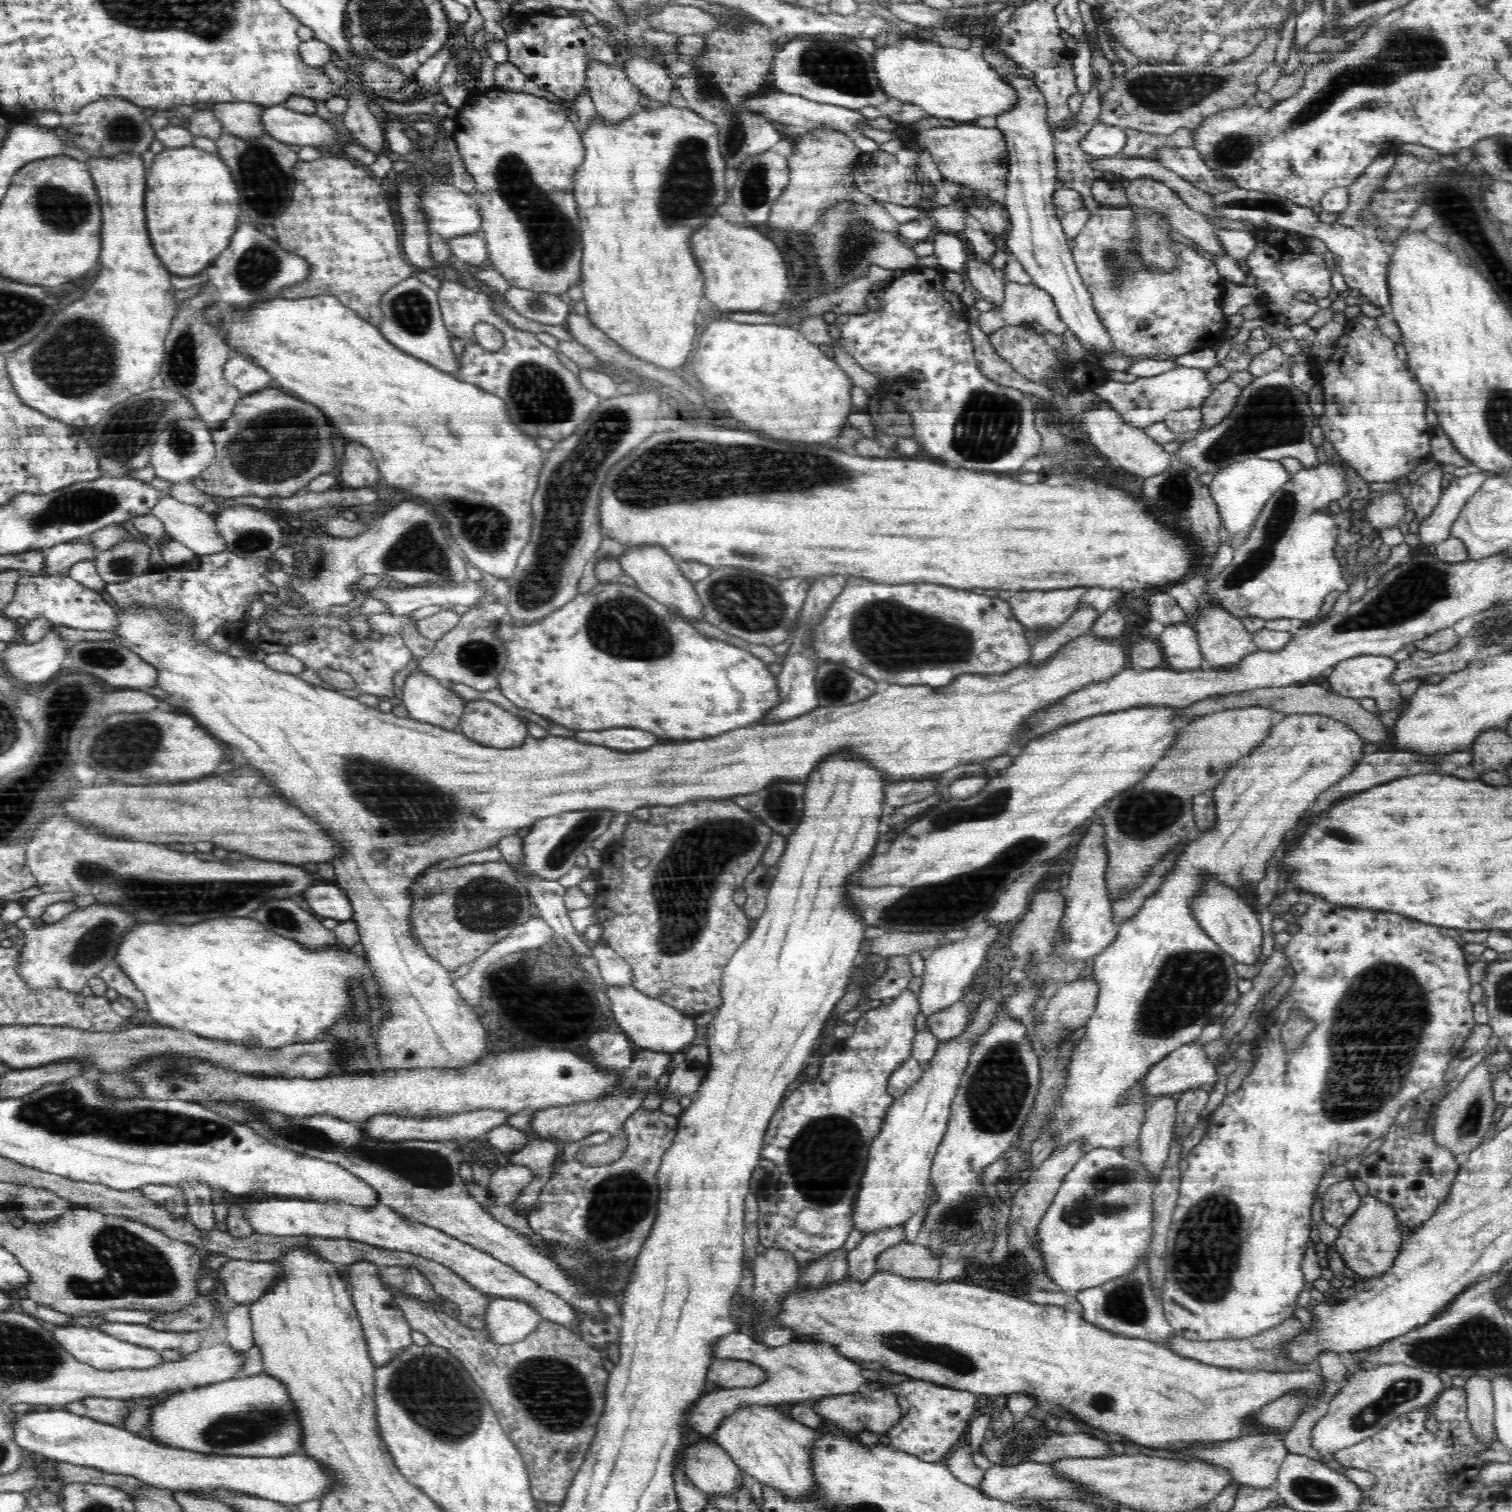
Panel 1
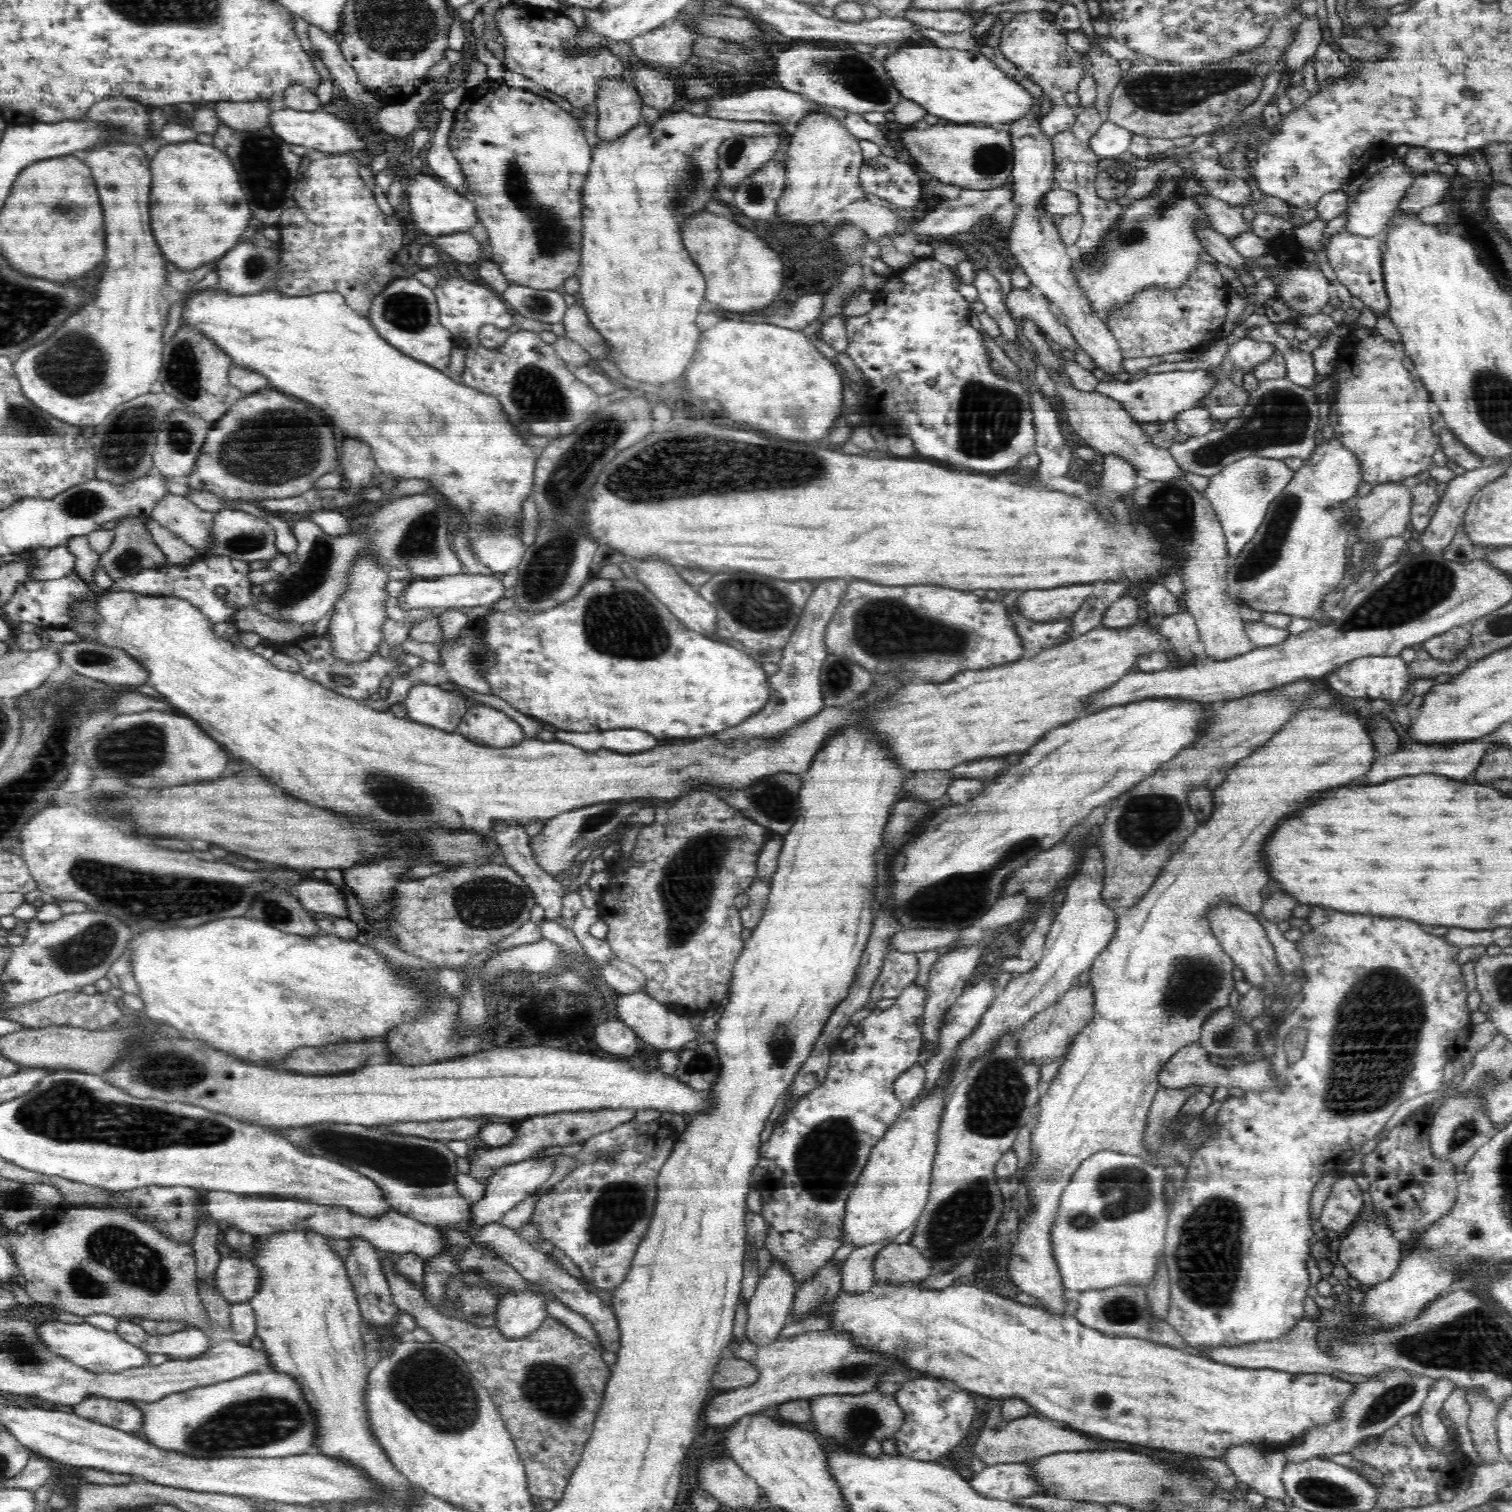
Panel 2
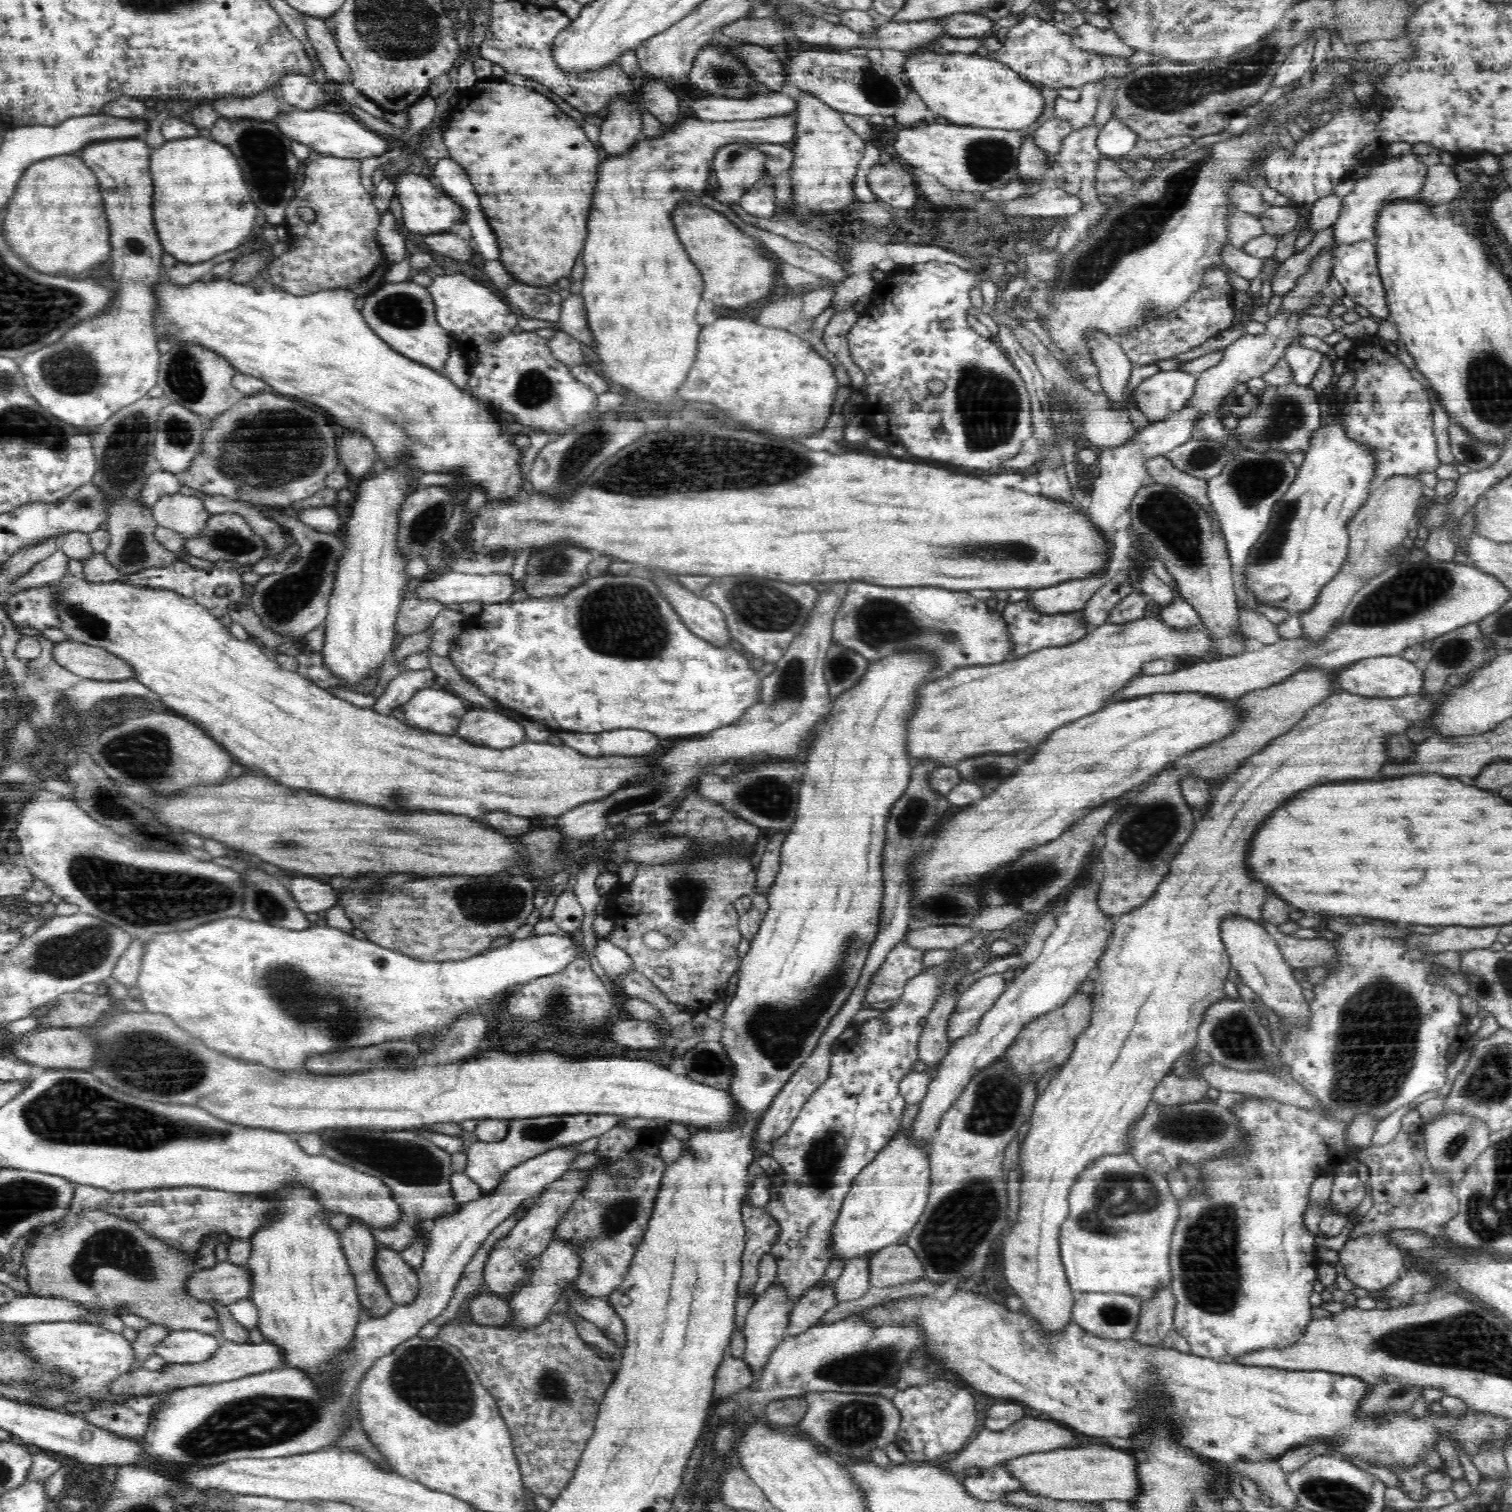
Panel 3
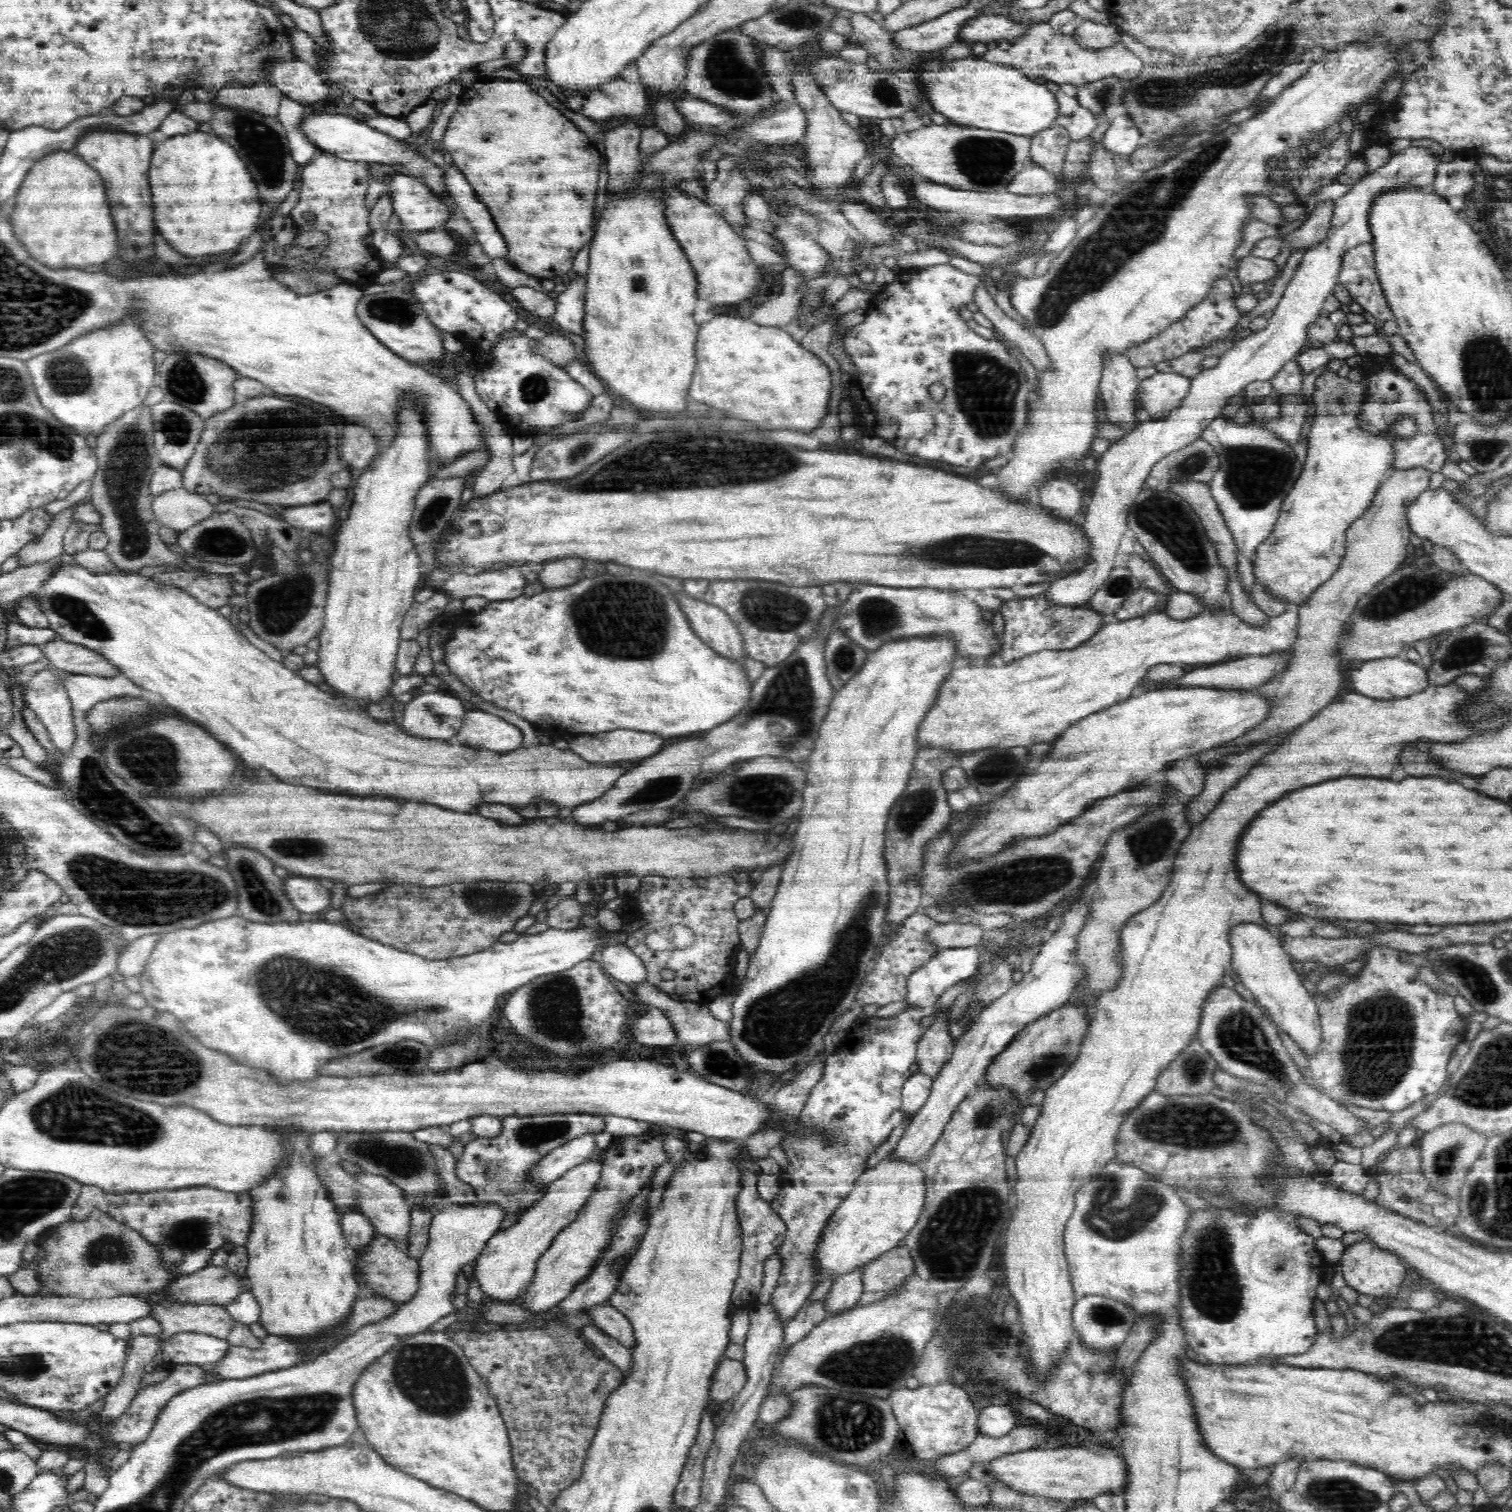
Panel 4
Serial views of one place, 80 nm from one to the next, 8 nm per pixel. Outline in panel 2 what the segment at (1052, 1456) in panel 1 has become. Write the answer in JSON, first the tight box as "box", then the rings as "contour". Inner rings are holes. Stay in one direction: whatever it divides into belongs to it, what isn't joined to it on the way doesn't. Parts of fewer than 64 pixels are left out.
{"box":[972,1414,1098,1466],"contour":[[[1034,1414],[1011,1420],[1005,1427],[987,1428],[979,1432],[978,1440],[972,1446],[974,1458],[988,1466],[1001,1463],[1025,1463],[1030,1459],[1058,1454],[1058,1452],[1088,1452],[1098,1448],[1098,1440],[1087,1438],[1086,1434],[1072,1430],[1065,1425],[1053,1423],[1051,1419],[1040,1419]]]}

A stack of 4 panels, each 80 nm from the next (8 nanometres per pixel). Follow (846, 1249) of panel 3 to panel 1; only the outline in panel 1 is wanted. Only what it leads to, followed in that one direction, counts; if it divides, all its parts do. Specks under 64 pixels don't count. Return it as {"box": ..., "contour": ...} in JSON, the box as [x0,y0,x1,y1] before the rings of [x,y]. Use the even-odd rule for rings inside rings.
{"box":[852,1036,972,1236],"contour":[[[966,1036],[940,1044],[930,1062],[932,1066],[926,1072],[921,1072],[921,1076],[904,1089],[904,1094],[894,1098],[893,1104],[885,1110],[880,1134],[869,1148],[852,1218],[854,1228],[862,1230],[865,1236],[878,1232],[880,1228],[905,1225],[924,1208],[933,1158],[946,1132],[952,1100],[969,1063],[970,1048],[972,1040]]]}

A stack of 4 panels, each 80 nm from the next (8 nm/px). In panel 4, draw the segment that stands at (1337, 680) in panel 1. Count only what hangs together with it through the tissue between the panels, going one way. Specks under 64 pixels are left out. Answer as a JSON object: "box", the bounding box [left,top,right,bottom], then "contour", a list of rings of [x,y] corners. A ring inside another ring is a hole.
{"box":[1350,656,1429,700],"contour":[[[1397,656],[1366,661],[1350,672],[1350,682],[1356,693],[1380,700],[1412,696],[1429,684],[1424,669]]]}

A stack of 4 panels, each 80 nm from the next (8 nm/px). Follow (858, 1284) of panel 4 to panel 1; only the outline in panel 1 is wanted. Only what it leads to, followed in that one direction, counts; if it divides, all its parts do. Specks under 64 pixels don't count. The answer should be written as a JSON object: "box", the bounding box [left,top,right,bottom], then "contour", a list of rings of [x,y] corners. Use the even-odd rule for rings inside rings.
{"box":[847,1224,904,1279],"contour":[[[904,1224],[880,1228],[878,1232],[872,1232],[864,1236],[863,1240],[850,1251],[847,1256],[848,1277],[854,1279],[865,1279],[875,1272],[877,1256],[887,1248],[904,1242]]]}

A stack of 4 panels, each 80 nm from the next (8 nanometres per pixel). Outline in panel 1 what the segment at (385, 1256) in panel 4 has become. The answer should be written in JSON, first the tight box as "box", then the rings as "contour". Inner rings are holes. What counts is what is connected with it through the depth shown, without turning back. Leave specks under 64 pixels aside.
{"box":[392,1295,609,1507],"contour":[[[392,1295],[412,1330],[422,1332],[430,1338],[432,1344],[444,1348],[453,1358],[458,1359],[472,1376],[476,1386],[484,1391],[485,1398],[502,1424],[501,1427],[523,1459],[530,1478],[532,1496],[536,1501],[561,1507],[566,1502],[571,1484],[583,1467],[592,1443],[595,1442],[596,1424],[603,1416],[609,1379],[609,1373],[602,1365],[603,1352],[580,1339],[571,1329],[549,1320],[537,1324],[536,1330],[519,1343],[497,1346],[496,1343],[489,1342],[483,1329],[465,1327],[458,1319],[436,1311],[426,1302]]]}

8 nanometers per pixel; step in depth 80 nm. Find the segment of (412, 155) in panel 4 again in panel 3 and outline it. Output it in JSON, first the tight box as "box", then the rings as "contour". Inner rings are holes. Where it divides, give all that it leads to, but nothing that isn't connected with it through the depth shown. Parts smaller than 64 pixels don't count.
{"box":[274,108,388,159],"contour":[[[295,108],[290,110],[288,114],[283,114],[283,111],[278,113],[274,122],[276,122],[278,131],[286,139],[302,142],[302,144],[306,144],[306,146],[325,155],[361,159],[376,158],[388,151],[388,142],[377,132],[364,127],[364,124],[348,111],[334,113],[322,108],[311,111]]]}

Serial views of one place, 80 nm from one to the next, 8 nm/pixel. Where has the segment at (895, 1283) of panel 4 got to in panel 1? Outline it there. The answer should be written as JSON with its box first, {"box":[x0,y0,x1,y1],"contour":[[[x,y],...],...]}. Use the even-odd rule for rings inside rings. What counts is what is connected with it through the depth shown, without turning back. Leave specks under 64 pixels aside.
{"box":[875,1241,940,1279],"contour":[[[905,1241],[881,1252],[875,1264],[876,1269],[916,1279],[934,1279],[940,1266],[940,1259],[928,1248]]]}

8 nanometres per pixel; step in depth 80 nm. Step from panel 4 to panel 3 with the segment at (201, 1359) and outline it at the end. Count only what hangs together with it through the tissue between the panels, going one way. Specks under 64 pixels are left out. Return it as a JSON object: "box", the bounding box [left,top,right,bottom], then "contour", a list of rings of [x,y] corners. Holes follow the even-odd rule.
{"box":[154,1330,220,1364],"contour":[[[176,1330],[154,1346],[154,1352],[164,1358],[164,1362],[172,1364],[194,1364],[208,1360],[220,1344],[214,1335],[197,1330]]]}

